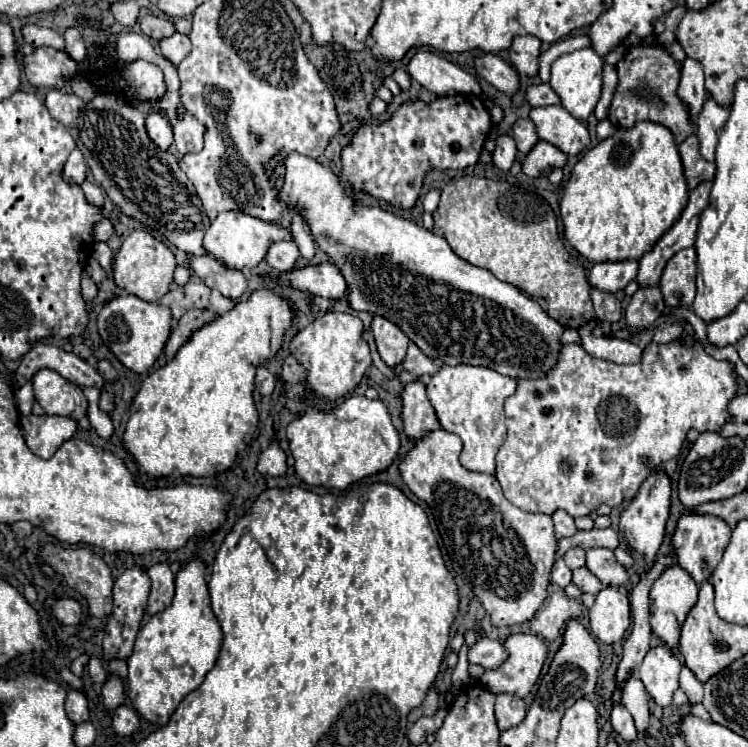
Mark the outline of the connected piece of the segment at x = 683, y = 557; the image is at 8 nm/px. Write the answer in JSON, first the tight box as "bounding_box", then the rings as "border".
{"bounding_box":[672,509,732,585],"border":[[[692,509],[686,511],[680,517],[680,521],[676,525],[676,533],[672,537],[678,565],[684,567],[698,585],[702,585],[712,575],[716,565],[720,563],[720,557],[722,557],[724,549],[728,547],[730,533],[732,533],[732,529],[724,521],[720,521],[720,517],[700,517],[698,513],[692,513]]]}

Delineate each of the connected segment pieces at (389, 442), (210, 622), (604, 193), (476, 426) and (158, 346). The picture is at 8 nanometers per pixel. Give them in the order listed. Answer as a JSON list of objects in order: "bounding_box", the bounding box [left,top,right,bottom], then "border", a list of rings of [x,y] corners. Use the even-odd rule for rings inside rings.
[{"bounding_box":[288,395,400,491],"border":[[[348,395],[344,401],[338,401],[330,411],[316,411],[308,407],[308,411],[288,425],[288,441],[290,451],[294,455],[294,469],[298,477],[310,487],[324,487],[328,491],[344,491],[352,483],[386,471],[400,453],[400,433],[390,421],[390,413],[380,399],[366,399],[364,395]]]},{"bounding_box":[128,563,222,725],"border":[[[188,563],[176,575],[176,595],[168,609],[152,615],[140,629],[134,651],[128,657],[128,699],[132,707],[150,723],[166,725],[178,703],[200,687],[212,669],[222,645],[222,629],[210,609],[204,565]]]},{"bounding_box":[560,121,688,263],"border":[[[640,121],[636,129],[618,129],[612,137],[592,147],[574,165],[560,201],[564,237],[590,263],[640,261],[640,257],[652,251],[652,245],[656,245],[656,241],[676,223],[676,217],[680,217],[686,201],[688,185],[684,179],[678,147],[672,141],[672,133],[668,133],[664,125]]]},{"bounding_box":[426,365,516,473],"border":[[[444,365],[426,381],[428,399],[436,409],[436,417],[442,429],[458,435],[464,443],[460,463],[468,471],[494,473],[494,457],[506,437],[504,401],[514,393],[514,389],[516,381],[512,377],[504,377],[492,369],[472,365]]]},{"bounding_box":[98,293,172,373],"border":[[[122,293],[114,297],[98,315],[98,333],[110,351],[134,373],[146,373],[162,355],[172,333],[172,311],[160,303],[142,301],[136,295]]]}]

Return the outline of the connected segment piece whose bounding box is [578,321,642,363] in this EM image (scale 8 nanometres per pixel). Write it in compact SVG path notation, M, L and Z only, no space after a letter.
M588 321L586 325L582 325L578 329L580 333L580 345L598 359L606 359L612 363L632 363L632 361L640 361L640 353L642 349L630 341L622 341L622 339L614 339L614 337L596 337L592 335L596 327L596 321Z

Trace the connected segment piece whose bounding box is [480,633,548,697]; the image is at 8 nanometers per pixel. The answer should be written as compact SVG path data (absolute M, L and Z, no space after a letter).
M528 633L510 635L504 645L508 649L508 661L496 671L486 671L480 681L494 695L514 693L526 697L540 677L548 647L540 637Z

